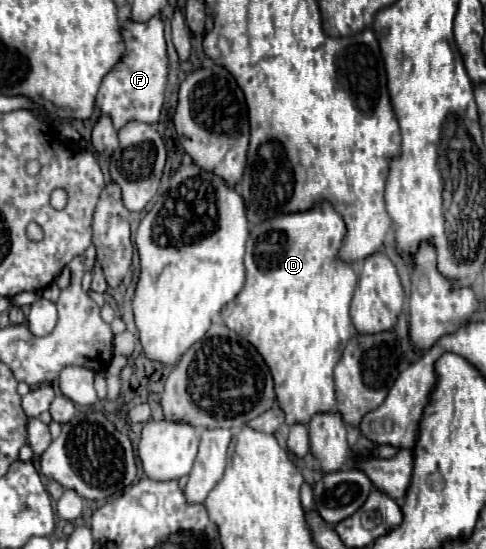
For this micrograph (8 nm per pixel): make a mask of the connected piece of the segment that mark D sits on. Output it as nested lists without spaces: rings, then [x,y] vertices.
[[[327,200],[311,206],[305,212],[281,214],[259,222],[247,240],[245,286],[235,296],[235,300],[231,300],[221,310],[225,326],[251,342],[267,362],[275,380],[277,402],[285,412],[287,424],[307,424],[313,414],[335,408],[333,368],[339,362],[349,338],[353,336],[349,304],[357,282],[351,262],[339,258],[345,234],[347,226],[343,216]]]

